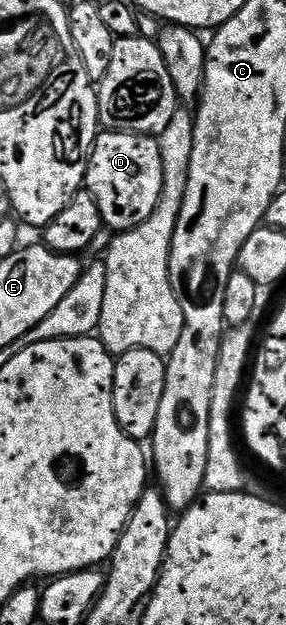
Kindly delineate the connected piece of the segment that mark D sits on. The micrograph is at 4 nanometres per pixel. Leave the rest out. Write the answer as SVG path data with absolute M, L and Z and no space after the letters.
M100 130L95 138L95 148L91 150L91 160L87 166L86 190L97 201L101 209L104 228L112 232L131 231L137 225L149 221L153 209L157 209L157 201L163 188L163 166L161 165L161 149L159 140L153 135L138 135L128 131Z

